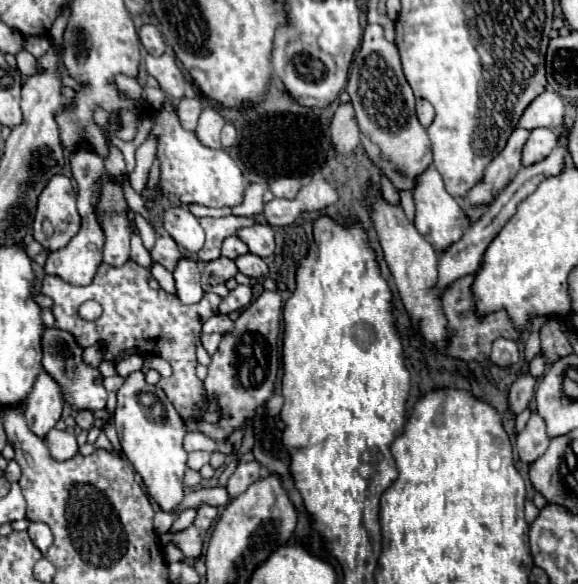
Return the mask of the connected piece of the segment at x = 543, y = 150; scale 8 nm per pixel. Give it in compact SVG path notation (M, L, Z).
M534 129L522 151L522 165L530 167L540 159L546 159L558 143L558 135L550 129Z

